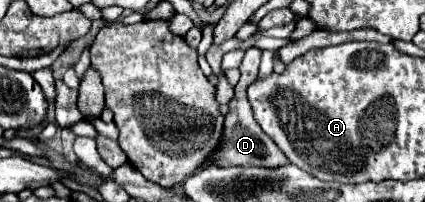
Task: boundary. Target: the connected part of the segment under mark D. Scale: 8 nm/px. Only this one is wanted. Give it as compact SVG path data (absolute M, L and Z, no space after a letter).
M250 48L244 54L244 60L240 64L240 82L236 84L236 96L230 102L230 112L226 114L226 124L224 124L224 140L220 150L212 156L212 164L216 166L268 166L268 168L276 168L276 164L286 164L286 156L282 154L282 150L272 142L270 136L266 136L262 132L262 128L258 126L258 122L254 120L252 108L248 104L246 98L246 88L256 80L258 76L258 66L260 66L260 58L262 58L262 50L260 48Z

